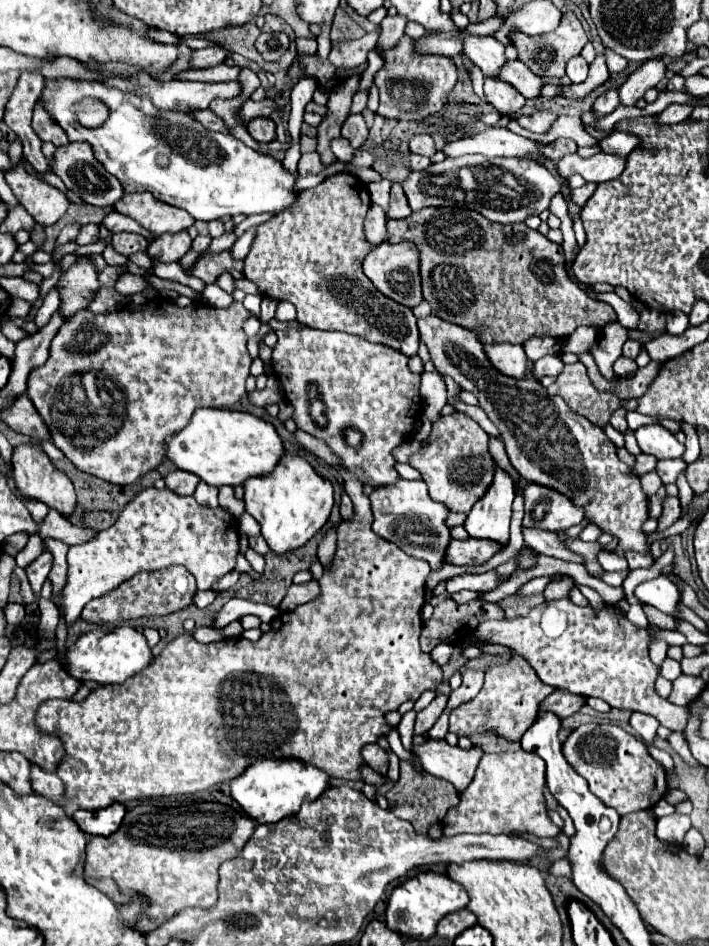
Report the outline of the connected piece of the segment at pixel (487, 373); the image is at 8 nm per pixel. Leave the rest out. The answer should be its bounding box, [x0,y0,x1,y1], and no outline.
[417,314,651,554]

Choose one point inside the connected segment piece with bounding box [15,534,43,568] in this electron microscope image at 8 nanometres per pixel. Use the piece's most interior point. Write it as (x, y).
(33, 549)

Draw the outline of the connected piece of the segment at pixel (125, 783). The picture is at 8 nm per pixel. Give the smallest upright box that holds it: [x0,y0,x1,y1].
[37,472,441,810]

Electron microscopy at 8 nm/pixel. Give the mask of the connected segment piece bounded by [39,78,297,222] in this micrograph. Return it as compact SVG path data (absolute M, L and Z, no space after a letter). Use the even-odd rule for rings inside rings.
M45 78L39 102L45 106L49 116L65 130L69 142L85 140L87 144L91 144L95 158L105 166L109 174L119 178L125 192L151 192L157 200L187 210L195 220L209 222L235 214L251 216L263 212L283 212L297 200L297 192L293 192L297 174L289 174L281 162L273 160L267 154L259 154L247 148L241 140L233 138L231 134L203 130L201 122L197 122L189 112L161 110L159 114L153 102L141 94L123 92L115 86L107 86L105 82L87 82L73 78ZM83 98L97 98L109 108L109 118L99 128L85 128L75 120L73 104L81 102Z

